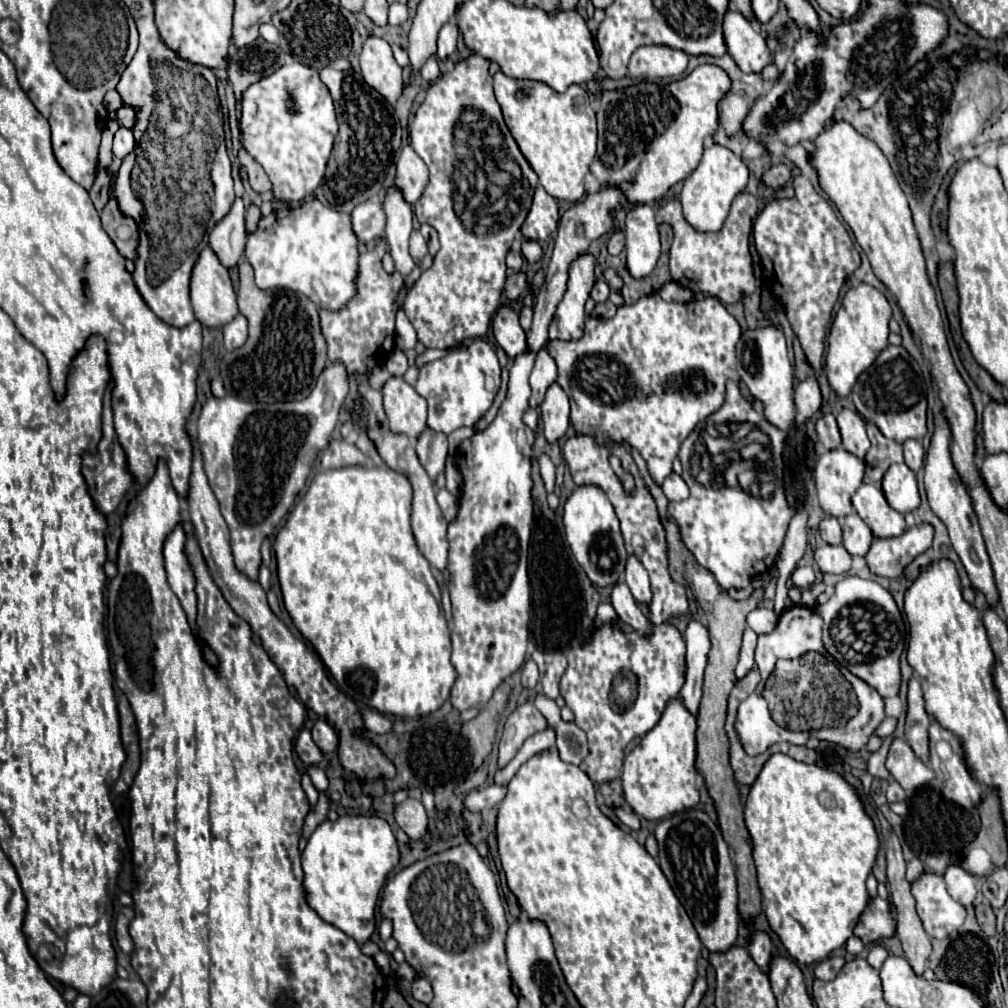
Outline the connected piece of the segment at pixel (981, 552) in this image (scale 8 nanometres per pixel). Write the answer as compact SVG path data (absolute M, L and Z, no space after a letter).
M941 412L935 414L935 424L937 424L937 430L933 434L931 448L927 452L927 462L925 462L925 492L929 498L929 506L947 526L951 544L953 544L955 552L959 554L959 558L961 558L961 562L963 562L963 566L971 578L971 584L985 594L989 608L997 608L999 594L997 594L997 586L993 580L991 562L989 562L989 556L985 550L985 542L983 542L979 522L977 522L977 516L973 512L973 504L971 504L971 498L967 494L967 488L963 486L963 482L959 480L959 474L955 472L955 468L951 464L951 452L949 452L951 434L949 434L949 426L947 426L945 418L941 416Z

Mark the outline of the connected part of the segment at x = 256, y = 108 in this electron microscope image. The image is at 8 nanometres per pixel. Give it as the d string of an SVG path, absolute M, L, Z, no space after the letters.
M291 62L243 92L239 120L241 146L263 166L277 202L301 202L315 192L325 176L329 148L337 130L333 100L315 68Z

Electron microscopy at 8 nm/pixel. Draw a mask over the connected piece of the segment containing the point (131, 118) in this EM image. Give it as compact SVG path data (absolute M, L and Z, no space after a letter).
M121 106L117 110L117 122L119 122L119 126L125 126L125 128L133 130L135 118L137 118L137 108L133 108L133 106Z

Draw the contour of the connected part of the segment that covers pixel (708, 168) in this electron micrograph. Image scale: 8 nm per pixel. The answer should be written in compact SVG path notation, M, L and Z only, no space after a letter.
M719 144L707 146L699 166L683 182L679 200L683 204L685 220L699 232L719 232L729 216L731 202L735 200L737 194L745 190L747 178L749 178L749 170L739 156L735 156L731 150Z

